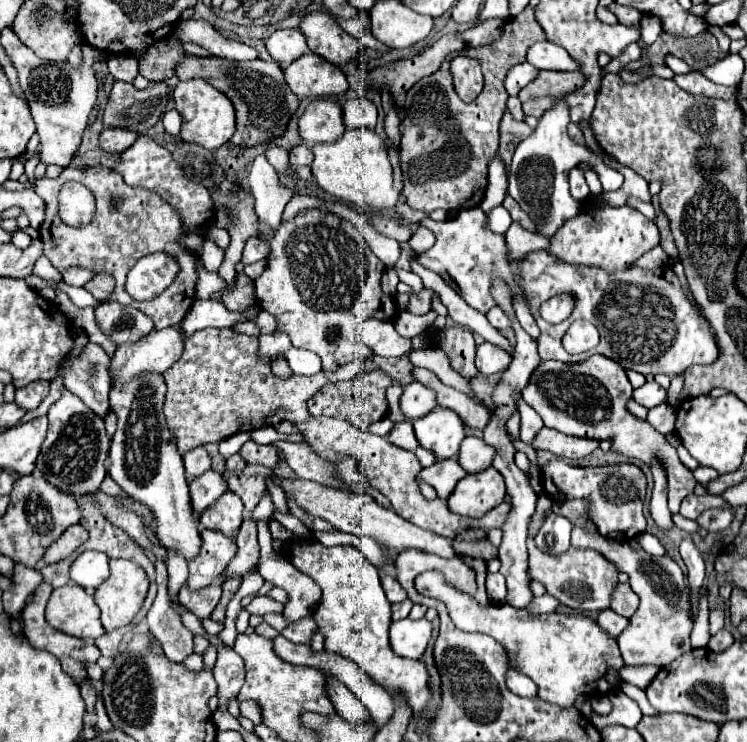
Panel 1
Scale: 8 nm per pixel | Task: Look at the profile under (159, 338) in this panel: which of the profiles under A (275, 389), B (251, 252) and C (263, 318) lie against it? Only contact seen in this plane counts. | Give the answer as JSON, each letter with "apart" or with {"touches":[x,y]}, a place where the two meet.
{"A":{"touches":[179,356]},"B":"apart","C":"apart"}

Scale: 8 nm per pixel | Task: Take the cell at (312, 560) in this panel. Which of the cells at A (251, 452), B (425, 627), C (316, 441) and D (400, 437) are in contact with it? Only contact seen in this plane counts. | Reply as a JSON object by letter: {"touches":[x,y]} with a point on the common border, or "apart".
{"A":"apart","B":{"touches":[393,649]},"C":"apart","D":"apart"}

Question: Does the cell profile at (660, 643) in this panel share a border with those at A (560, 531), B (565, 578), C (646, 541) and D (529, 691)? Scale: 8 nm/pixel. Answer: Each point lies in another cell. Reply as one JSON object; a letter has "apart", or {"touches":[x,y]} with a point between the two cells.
{"A":{"touches":[570,535]},"B":{"touches":[600,552]},"C":{"touches":[650,553]},"D":"apart"}

